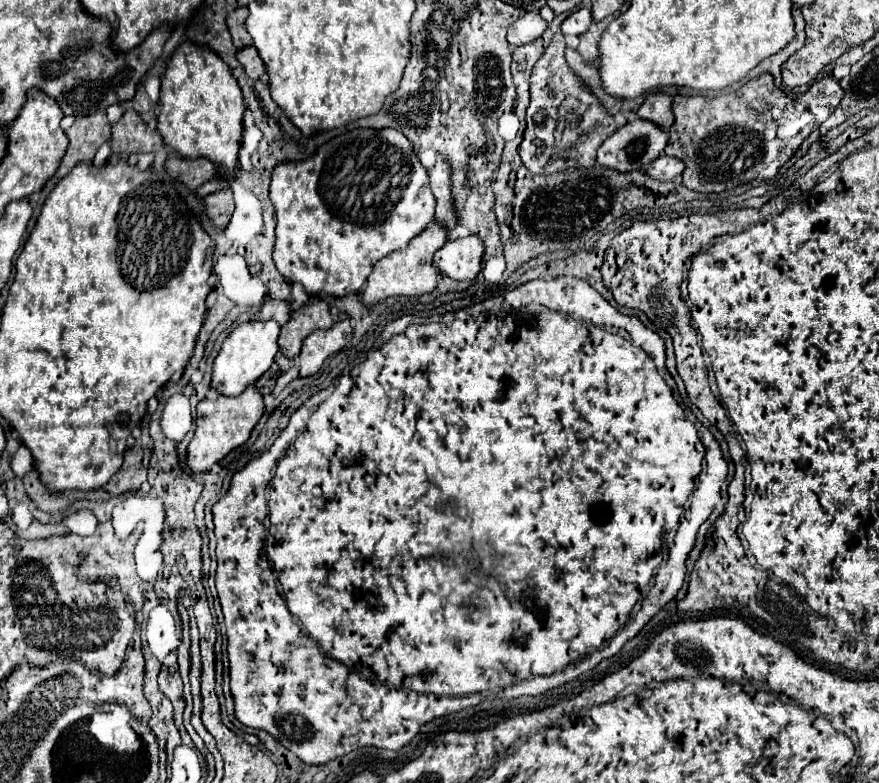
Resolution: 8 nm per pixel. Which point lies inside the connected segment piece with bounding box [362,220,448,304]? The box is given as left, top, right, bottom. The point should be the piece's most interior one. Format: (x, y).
(409, 272)

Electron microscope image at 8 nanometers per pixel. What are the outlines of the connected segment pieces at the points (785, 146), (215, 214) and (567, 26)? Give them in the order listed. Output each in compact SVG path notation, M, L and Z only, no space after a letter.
M768 72L734 94L674 96L674 124L664 152L684 160L684 186L696 192L724 192L756 178L774 178L810 132L832 114L842 96L844 90L832 74L824 74L804 94L796 94L778 90Z
M230 188L214 192L214 194L204 198L204 204L206 204L208 218L218 228L226 228L230 218L232 218L232 214L234 214L234 192Z
M580 8L578 12L570 14L566 20L564 20L564 26L562 26L562 32L564 34L574 34L574 36L582 36L592 24L592 10L588 8Z

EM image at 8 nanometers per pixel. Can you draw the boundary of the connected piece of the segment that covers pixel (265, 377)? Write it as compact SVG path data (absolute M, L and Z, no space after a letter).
M274 362L258 380L256 380L256 388L260 390L260 394L270 394L272 390L274 390L274 386L276 386L276 380L278 380L278 374L280 374L280 368L278 368L278 364Z

